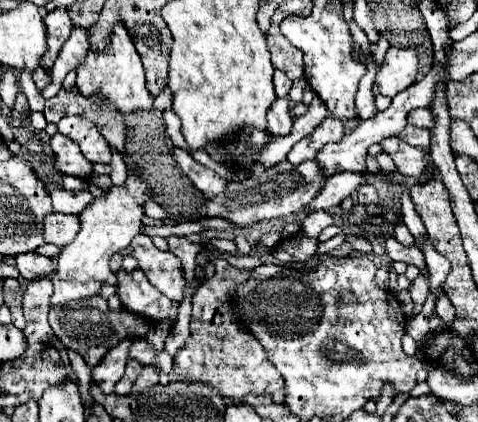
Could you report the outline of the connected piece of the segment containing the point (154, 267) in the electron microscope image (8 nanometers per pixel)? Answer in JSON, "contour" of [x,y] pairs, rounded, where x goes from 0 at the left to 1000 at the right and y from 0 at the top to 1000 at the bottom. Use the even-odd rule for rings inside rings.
{"contour":[[[285,557],[268,581],[268,604],[289,614],[289,633],[297,633],[322,680],[360,713],[381,713],[385,647],[381,623],[364,600],[339,600],[322,585],[310,557]]]}

